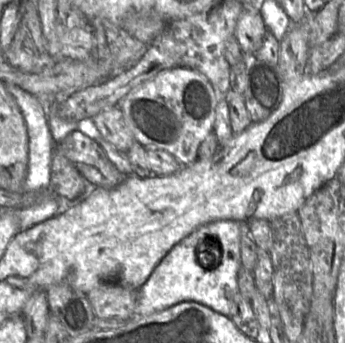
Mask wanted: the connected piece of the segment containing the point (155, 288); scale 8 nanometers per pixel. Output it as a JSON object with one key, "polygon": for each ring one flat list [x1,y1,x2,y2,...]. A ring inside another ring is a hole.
{"polygon":[[217,220,195,229,169,251,138,289,134,316,150,315,180,302,194,301,231,318,234,297,239,292,240,241,240,222]]}

